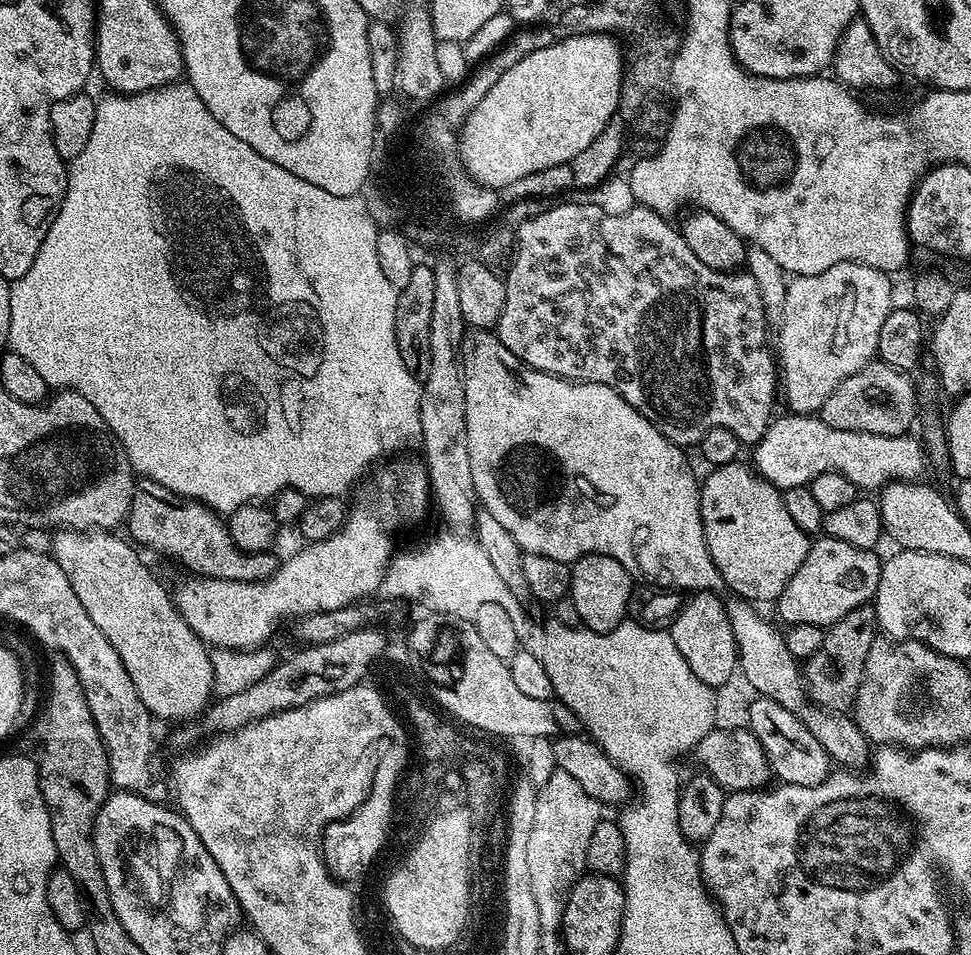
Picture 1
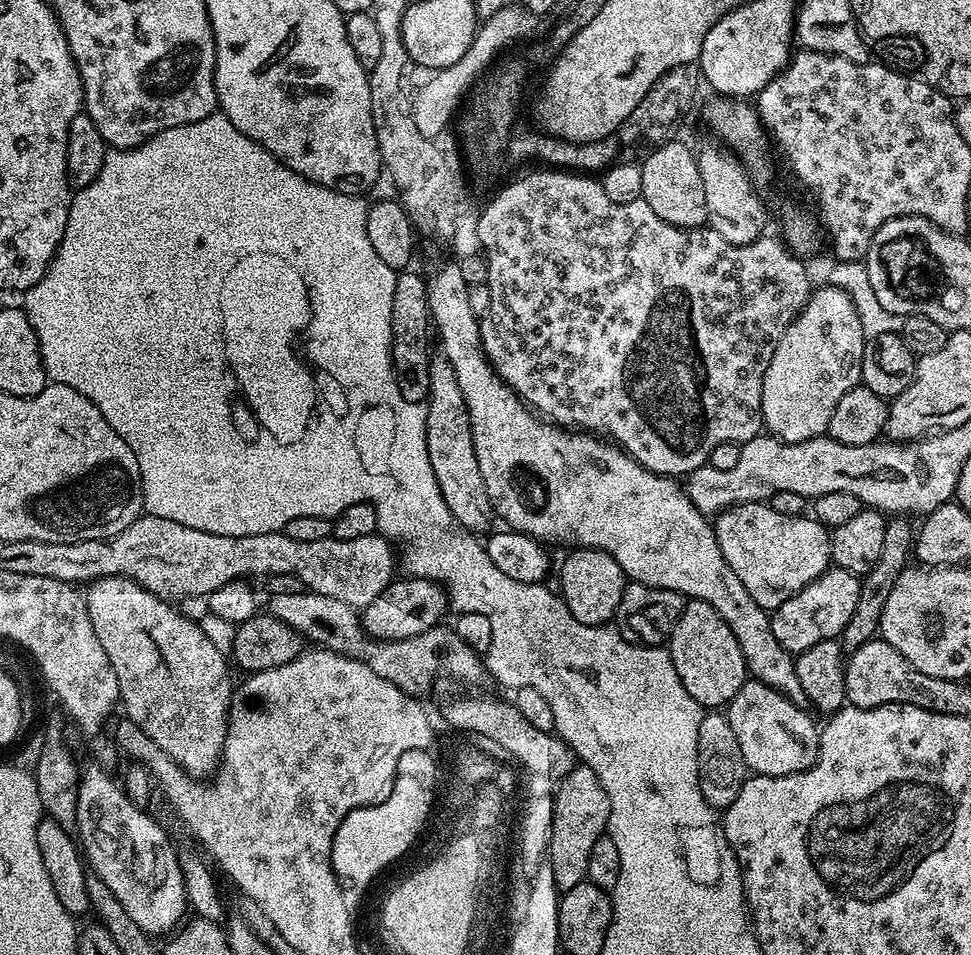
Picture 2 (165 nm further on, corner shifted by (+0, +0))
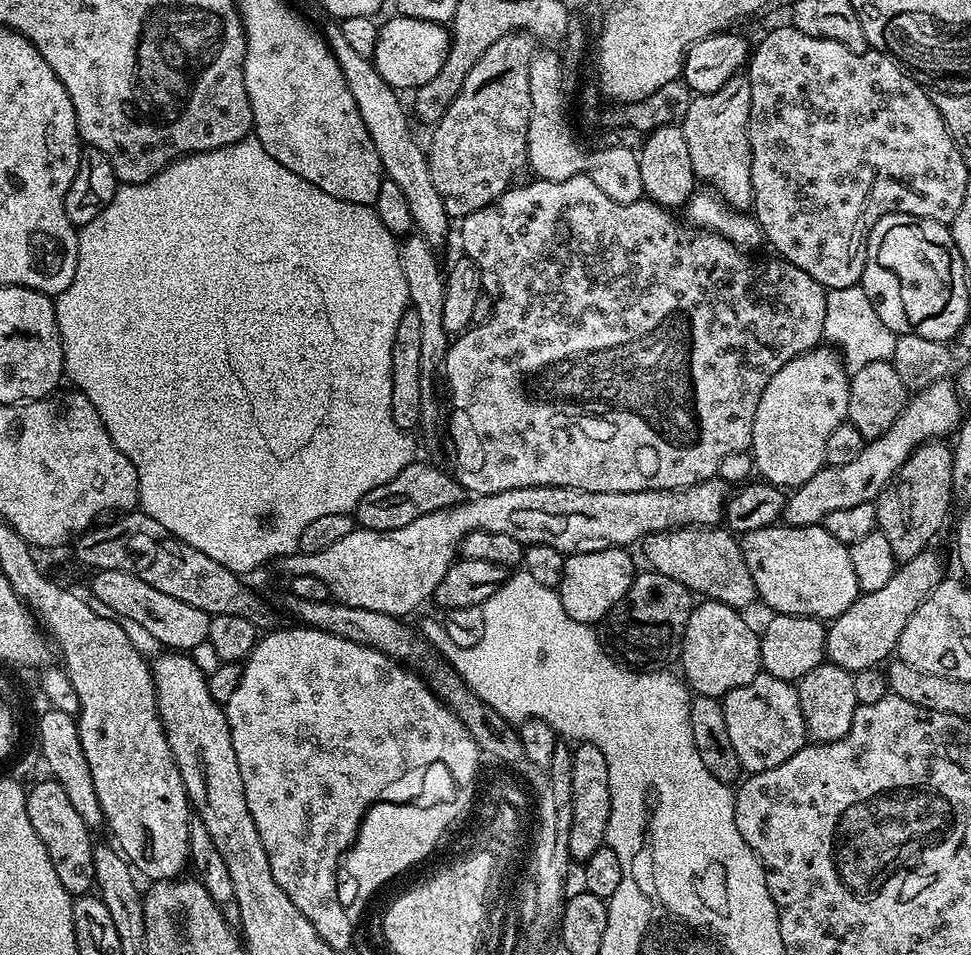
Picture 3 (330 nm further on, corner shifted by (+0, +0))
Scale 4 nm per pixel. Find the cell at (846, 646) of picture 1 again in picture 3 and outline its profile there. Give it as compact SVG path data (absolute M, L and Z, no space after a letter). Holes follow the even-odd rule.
M928 441L912 452L910 458L901 466L880 495L876 497L876 526L878 531L886 534L886 542L890 542L890 550L894 550L897 561L909 560L911 556L922 554L928 544L940 532L944 519L948 516L948 506L953 503L952 495L952 451L943 441Z

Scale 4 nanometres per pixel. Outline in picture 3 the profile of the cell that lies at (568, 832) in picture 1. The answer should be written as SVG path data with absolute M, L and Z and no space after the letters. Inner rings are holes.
M580 742L571 749L572 769L570 790L574 802L574 822L570 822L570 854L573 861L583 862L594 854L594 850L605 847L606 826L610 822L610 770L602 750L587 742Z

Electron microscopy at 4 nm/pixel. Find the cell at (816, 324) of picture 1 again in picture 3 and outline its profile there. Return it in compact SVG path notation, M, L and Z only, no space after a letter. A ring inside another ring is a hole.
M817 346L786 362L786 366L782 366L782 370L778 370L778 374L766 382L766 390L762 390L762 398L758 398L758 410L754 414L750 449L755 471L758 476L760 472L761 481L775 484L777 488L795 490L825 467L826 442L836 427L848 418L849 379L841 357L831 347Z

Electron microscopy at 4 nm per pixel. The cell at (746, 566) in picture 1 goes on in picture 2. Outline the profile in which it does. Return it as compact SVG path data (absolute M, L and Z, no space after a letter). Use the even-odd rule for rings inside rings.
M768 502L735 504L715 517L714 527L722 558L738 574L750 598L765 610L774 610L794 598L798 590L814 582L832 564L829 529L808 514L778 514Z

